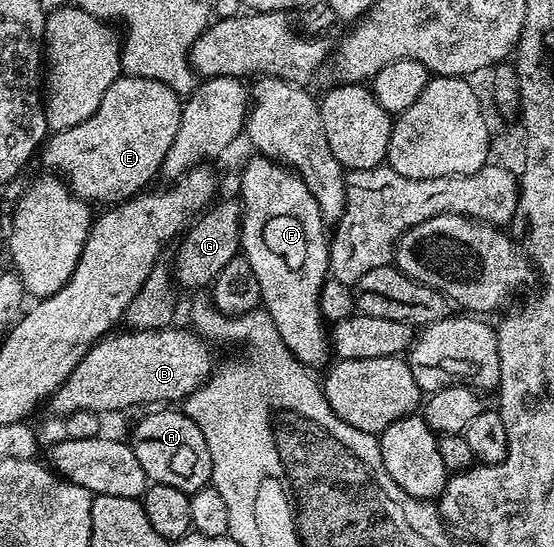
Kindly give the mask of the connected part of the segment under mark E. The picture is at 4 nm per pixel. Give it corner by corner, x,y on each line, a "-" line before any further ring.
123,73
120,74
119,78
113,81
113,85
109,85
109,89
105,89
105,97
101,97
101,105
97,105
97,113
93,113
93,117
89,117
89,121
81,121
81,125
73,125
73,129
65,129
64,131
54,132
50,136
53,141
85,141
87,147
85,151
89,149
93,155
93,159
101,159
99,165
105,165
109,171
105,171
105,175
99,179
99,181
89,181
89,183
81,183
81,194
79,194
80,199
87,200
88,204
96,205
95,203
107,203
103,205
118,205
123,202
124,199
133,199
136,195
140,194
144,189
150,188
152,186
151,178
154,175
158,176
163,170
163,162
165,157
169,153
169,145
173,141
173,137
177,137
177,129
181,125
181,113
183,112
184,100
179,99
179,95
170,87
167,83
162,83
162,78
159,77
148,77
143,73

